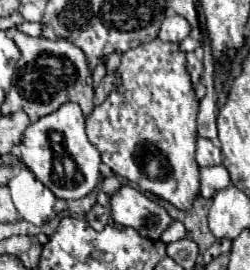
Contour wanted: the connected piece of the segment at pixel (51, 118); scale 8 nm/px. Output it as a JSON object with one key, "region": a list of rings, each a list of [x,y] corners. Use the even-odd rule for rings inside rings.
{"region":[[[65,103],[55,113],[35,121],[19,143],[21,161],[61,199],[81,199],[99,183],[101,155],[85,135],[85,115],[77,103]]]}

